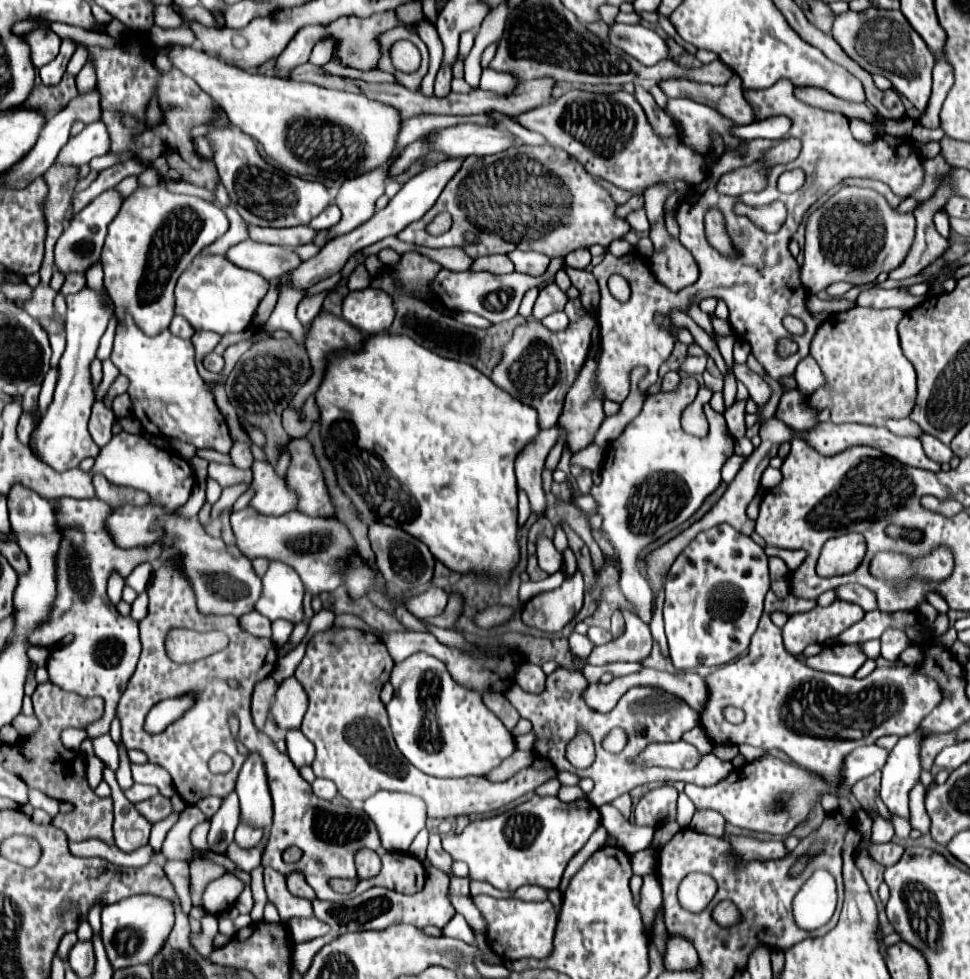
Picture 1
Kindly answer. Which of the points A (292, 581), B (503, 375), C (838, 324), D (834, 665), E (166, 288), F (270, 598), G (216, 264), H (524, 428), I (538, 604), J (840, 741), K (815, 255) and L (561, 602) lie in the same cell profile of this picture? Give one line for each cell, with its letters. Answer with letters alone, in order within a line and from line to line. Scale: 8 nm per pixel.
A F
B
C
D
E
G
H
I L
J
K

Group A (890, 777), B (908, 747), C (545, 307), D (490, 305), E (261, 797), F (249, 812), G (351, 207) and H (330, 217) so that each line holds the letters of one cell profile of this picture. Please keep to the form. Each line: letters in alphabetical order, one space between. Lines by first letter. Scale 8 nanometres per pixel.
A B
C
D
E F
G
H

